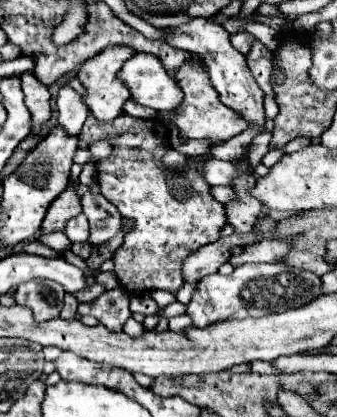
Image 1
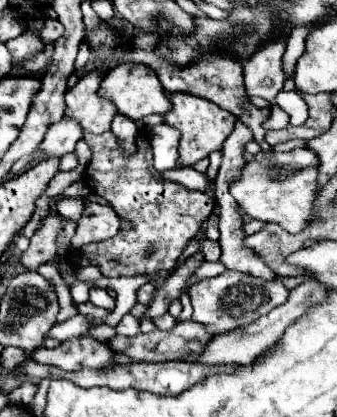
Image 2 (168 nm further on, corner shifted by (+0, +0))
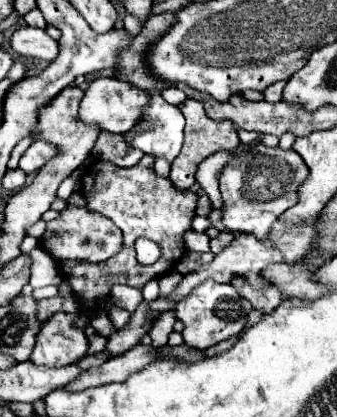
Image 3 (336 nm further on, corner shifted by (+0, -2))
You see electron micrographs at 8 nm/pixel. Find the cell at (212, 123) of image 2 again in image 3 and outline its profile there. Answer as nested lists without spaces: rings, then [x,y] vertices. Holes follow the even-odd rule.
[[[186,100],[178,106],[186,118],[186,128],[184,128],[184,148],[182,152],[178,154],[178,158],[172,162],[172,170],[170,170],[170,180],[172,184],[178,188],[178,190],[188,190],[192,184],[194,184],[194,174],[196,174],[196,168],[202,160],[206,160],[208,156],[220,152],[220,150],[232,150],[240,144],[240,138],[238,138],[238,132],[234,128],[232,122],[214,122],[212,118],[208,118],[208,114],[204,112],[204,106],[202,102],[198,100]]]

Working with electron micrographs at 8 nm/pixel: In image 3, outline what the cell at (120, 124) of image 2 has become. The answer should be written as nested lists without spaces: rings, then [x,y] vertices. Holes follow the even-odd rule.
[[[106,130],[100,132],[100,138],[98,138],[92,154],[98,156],[100,160],[108,160],[116,166],[134,166],[144,156],[140,150],[126,146],[126,140],[122,134],[106,134]]]

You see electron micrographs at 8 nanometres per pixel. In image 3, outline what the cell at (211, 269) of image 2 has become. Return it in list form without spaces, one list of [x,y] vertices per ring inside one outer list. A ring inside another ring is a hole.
[[[176,308],[164,312],[164,314],[156,320],[156,324],[152,326],[154,330],[150,330],[150,338],[154,340],[154,346],[164,346],[168,334],[174,330],[174,322],[176,322],[176,314],[174,314],[174,310],[176,310]]]

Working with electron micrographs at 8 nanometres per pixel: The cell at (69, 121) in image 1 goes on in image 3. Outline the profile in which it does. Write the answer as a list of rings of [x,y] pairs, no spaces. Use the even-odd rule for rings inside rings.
[[[34,140],[32,146],[22,154],[20,158],[20,170],[24,170],[26,174],[34,174],[38,172],[50,158],[54,158],[54,154],[58,154],[58,150],[54,150],[54,146],[42,142],[42,140]]]

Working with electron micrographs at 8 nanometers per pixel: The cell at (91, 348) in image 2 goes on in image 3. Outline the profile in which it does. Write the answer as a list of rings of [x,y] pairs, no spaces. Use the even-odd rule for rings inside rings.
[[[56,312],[48,318],[38,334],[30,360],[54,368],[82,360],[88,354],[88,338],[84,334],[84,324],[78,324],[78,320],[88,320],[88,316]]]

